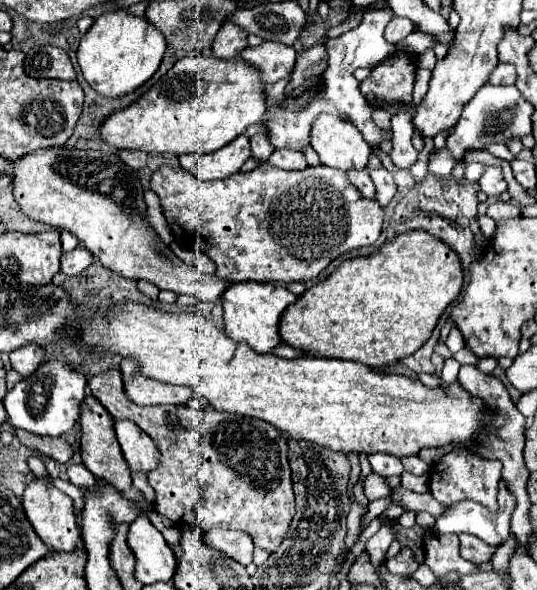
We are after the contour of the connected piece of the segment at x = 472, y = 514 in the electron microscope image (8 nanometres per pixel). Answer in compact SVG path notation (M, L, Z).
M503 482L499 490L499 506L497 512L489 512L475 502L451 504L437 516L435 530L441 530L443 534L469 532L493 546L501 546L509 538L509 518L513 512L513 496L505 490Z

